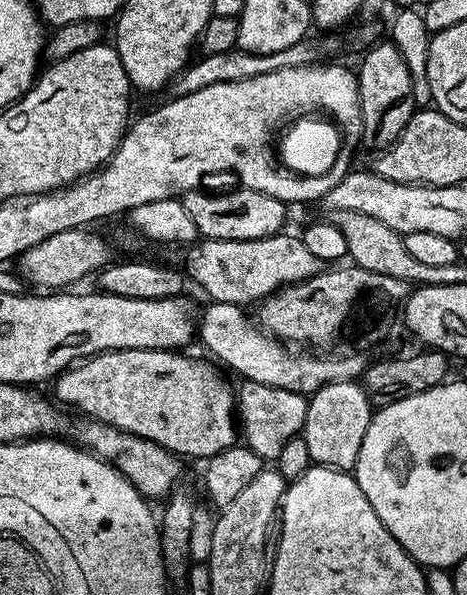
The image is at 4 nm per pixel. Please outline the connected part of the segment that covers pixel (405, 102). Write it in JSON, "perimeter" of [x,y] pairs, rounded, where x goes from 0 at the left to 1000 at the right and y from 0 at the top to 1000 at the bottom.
{"perimeter":[[[820,67],[792,79],[764,109],[769,173],[773,175],[775,244],[797,245],[809,255],[844,242],[850,229],[867,222],[867,208],[889,193],[884,134],[876,134],[876,114],[859,101],[859,87],[835,69]]]}

